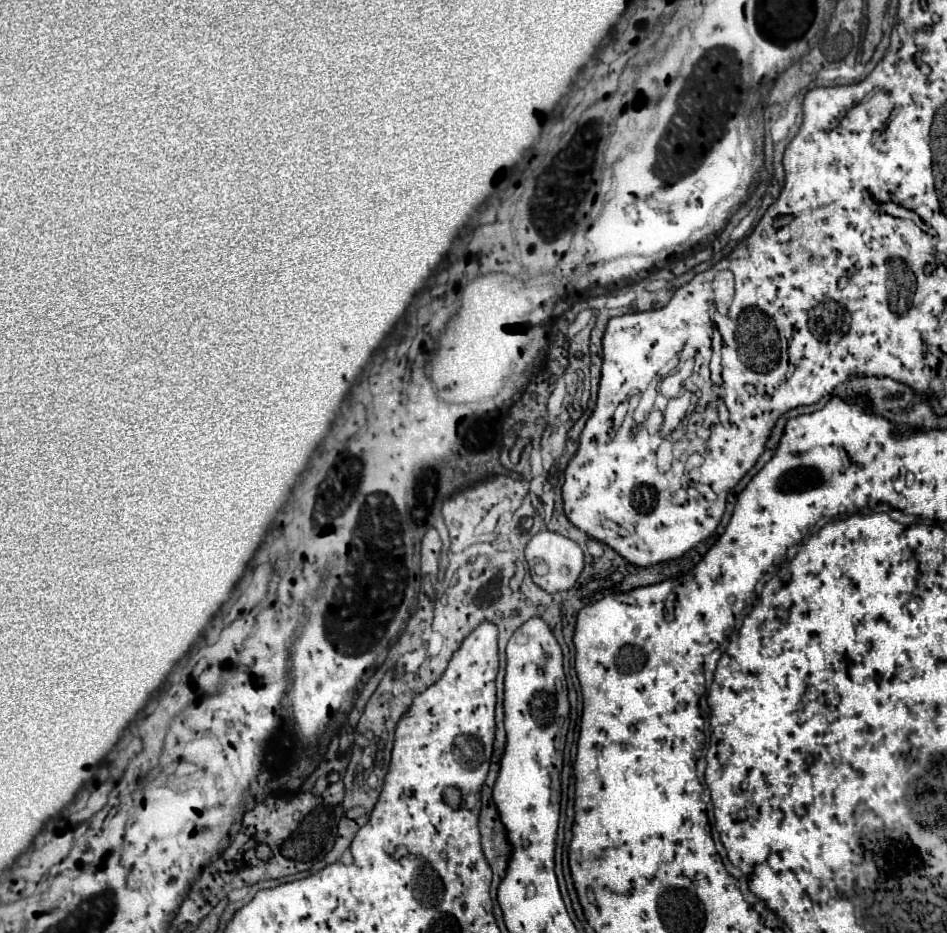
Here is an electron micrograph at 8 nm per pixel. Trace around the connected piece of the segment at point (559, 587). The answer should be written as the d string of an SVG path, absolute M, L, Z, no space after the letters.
M540 531L526 545L526 561L530 565L530 575L538 587L542 587L548 593L560 593L574 587L584 567L584 553L580 545L574 543L572 539L552 531Z

